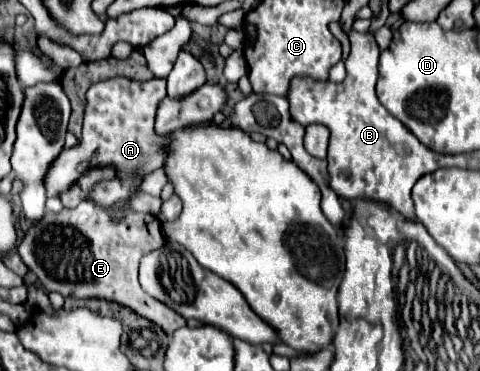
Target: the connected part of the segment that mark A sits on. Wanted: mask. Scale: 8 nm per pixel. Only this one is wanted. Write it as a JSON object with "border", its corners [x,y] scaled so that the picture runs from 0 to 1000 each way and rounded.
{"border":[[[238,208],[196,224],[183,251],[175,305],[171,375],[150,402],[133,402],[100,461],[100,531],[121,531],[138,515],[188,445],[238,445],[246,466],[304,472],[338,450],[338,423],[325,396],[333,369],[321,364],[321,315],[333,272],[346,261],[346,213],[279,218],[267,208]]]}

